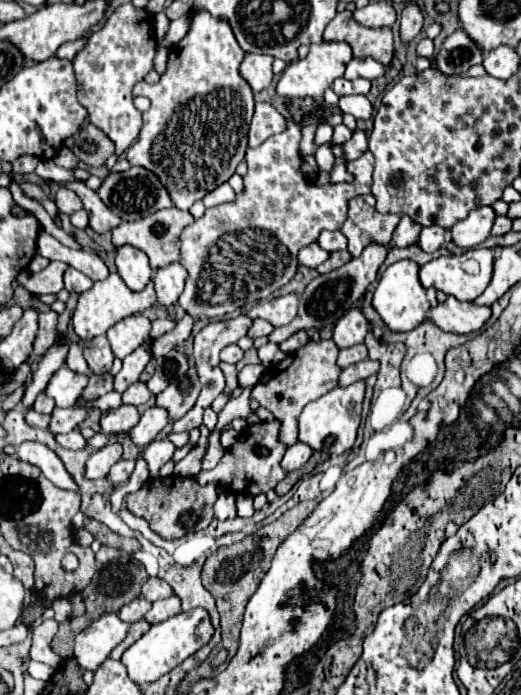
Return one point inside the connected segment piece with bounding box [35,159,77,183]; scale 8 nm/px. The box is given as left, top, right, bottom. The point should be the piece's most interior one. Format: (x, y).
(47, 169)

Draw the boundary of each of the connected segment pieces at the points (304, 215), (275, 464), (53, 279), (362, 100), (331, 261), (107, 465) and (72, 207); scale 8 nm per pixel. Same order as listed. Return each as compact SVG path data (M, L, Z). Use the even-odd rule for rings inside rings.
M289 119L289 127L287 131L283 131L281 135L273 135L271 139L267 139L265 143L261 143L259 147L255 149L247 149L247 157L245 157L247 165L249 165L249 173L245 175L245 193L237 195L237 199L233 203L227 203L227 205L219 205L219 207L213 207L213 209L207 209L205 215L201 219L195 219L193 225L185 227L183 233L181 233L181 259L179 263L187 269L189 277L185 281L185 291L181 293L179 297L179 305L195 319L213 319L213 317L223 317L223 315L229 315L237 309L245 309L249 305L253 305L255 301L259 299L267 299L271 293L275 293L277 289L281 289L283 285L289 283L289 279L295 275L297 271L297 253L301 247L309 245L309 243L315 243L319 233L323 229L329 229L329 231L337 231L341 229L343 221L347 219L347 201L355 195L365 195L365 193L371 193L371 175L373 175L373 153L371 151L365 151L355 163L349 163L347 165L347 173L353 175L353 181L351 183L337 183L337 185L323 185L323 187L315 187L311 185L311 181L307 177L303 177L303 173L299 171L299 165L301 165L301 157L299 157L299 127Z
M265 421L265 423L253 423L247 425L241 433L237 443L225 451L225 455L221 457L221 461L217 463L217 467L213 467L211 471L199 471L197 475L191 475L193 481L197 481L199 485L219 485L223 491L229 491L233 495L259 495L259 493L267 493L271 491L283 477L285 471L281 469L281 459L285 453L285 445L277 439L279 433L279 421Z
M49 265L39 273L31 273L31 282L28 282L28 268L25 268L16 281L31 293L57 293L63 289L65 269L67 265Z
M349 95L339 99L339 109L343 113L353 115L355 119L369 119L371 117L371 103L365 95Z
M335 251L335 253L329 255L329 259L327 259L325 263L321 263L321 265L317 267L317 273L329 273L329 271L333 271L333 269L339 269L339 267L345 265L349 259L351 259L349 251Z
M109 443L103 449L97 449L91 453L91 457L85 463L85 479L101 479L107 477L109 469L121 459L121 445Z
M65 185L59 187L59 191L57 191L57 195L55 195L55 203L57 203L59 211L63 211L63 213L67 213L67 215L71 215L71 213L75 213L77 209L83 207L83 205L81 205L81 199L79 199L69 187L65 187Z

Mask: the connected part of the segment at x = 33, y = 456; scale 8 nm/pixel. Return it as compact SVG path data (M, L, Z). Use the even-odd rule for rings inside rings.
M23 443L17 449L17 455L21 461L31 463L41 469L41 473L57 487L61 489L75 489L75 483L71 483L71 475L67 475L61 459L45 445L39 443Z

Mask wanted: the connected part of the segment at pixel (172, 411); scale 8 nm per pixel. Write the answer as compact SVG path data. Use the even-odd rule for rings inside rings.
M191 367L183 379L171 383L165 391L161 391L155 397L155 405L163 407L169 413L171 421L177 421L189 409L193 409L199 393L201 393L199 377L197 377L197 371Z

